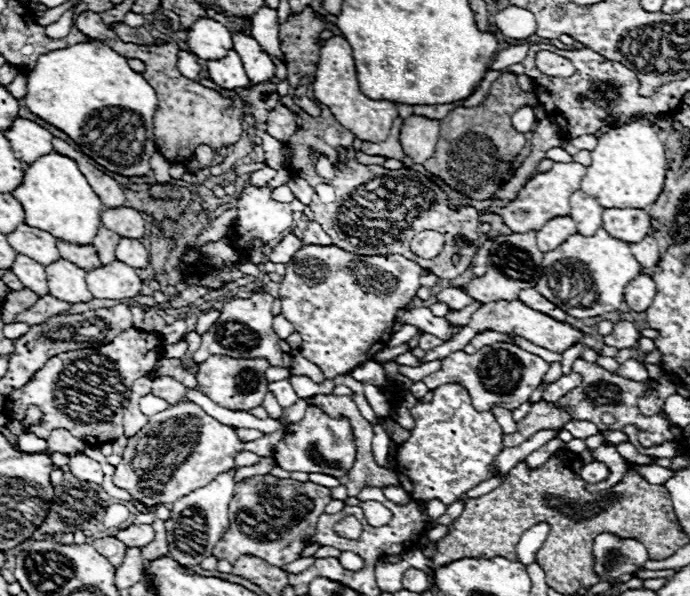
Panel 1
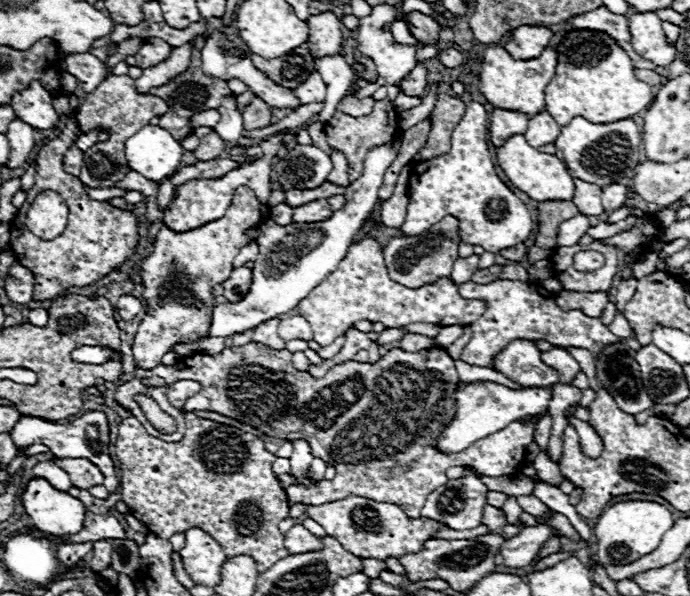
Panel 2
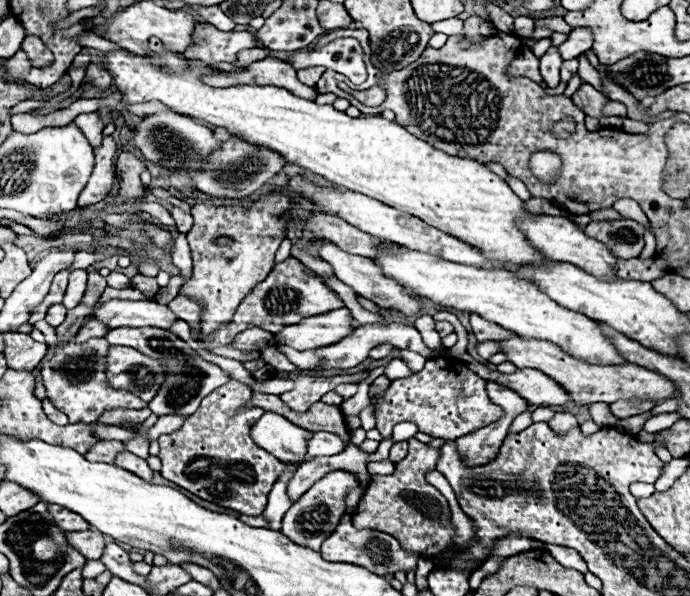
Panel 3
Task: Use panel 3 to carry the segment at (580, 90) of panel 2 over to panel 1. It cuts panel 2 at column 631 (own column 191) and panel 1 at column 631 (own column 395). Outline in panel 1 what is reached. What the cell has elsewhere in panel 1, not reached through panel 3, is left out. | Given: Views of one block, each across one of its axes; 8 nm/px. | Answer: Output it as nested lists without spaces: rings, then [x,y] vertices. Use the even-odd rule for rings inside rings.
[[[630,122],[618,128],[608,128],[604,134],[598,136],[598,144],[592,150],[592,164],[586,170],[580,190],[594,196],[604,208],[648,208],[654,204],[664,188],[666,178],[666,154],[664,144],[656,130],[644,122]]]

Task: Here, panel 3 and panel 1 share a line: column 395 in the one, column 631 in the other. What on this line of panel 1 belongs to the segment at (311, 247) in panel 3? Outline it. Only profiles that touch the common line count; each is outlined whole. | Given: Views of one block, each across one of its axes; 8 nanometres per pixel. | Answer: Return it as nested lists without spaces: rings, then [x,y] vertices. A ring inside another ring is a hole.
[[[642,272],[634,280],[630,280],[628,288],[624,288],[624,300],[634,312],[644,312],[652,304],[654,294],[656,294],[656,286],[652,278]]]

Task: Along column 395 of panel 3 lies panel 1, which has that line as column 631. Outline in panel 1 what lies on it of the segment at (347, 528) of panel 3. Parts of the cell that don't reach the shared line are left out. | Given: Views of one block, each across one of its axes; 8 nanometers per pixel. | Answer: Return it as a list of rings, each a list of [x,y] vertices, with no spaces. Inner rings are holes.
[[[600,534],[594,544],[594,572],[600,580],[620,578],[636,572],[648,560],[644,544],[632,538],[618,538],[616,534]]]

